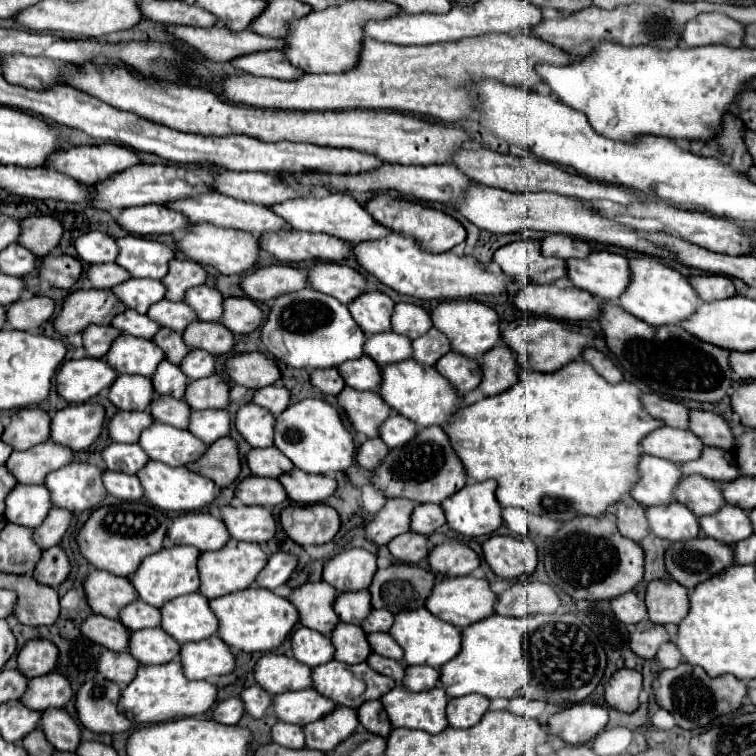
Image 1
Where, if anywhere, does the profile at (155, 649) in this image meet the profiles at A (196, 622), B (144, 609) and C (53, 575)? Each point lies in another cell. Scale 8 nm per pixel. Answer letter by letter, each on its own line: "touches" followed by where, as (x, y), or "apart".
A: touches (170, 635)
B: touches (145, 627)
C: apart

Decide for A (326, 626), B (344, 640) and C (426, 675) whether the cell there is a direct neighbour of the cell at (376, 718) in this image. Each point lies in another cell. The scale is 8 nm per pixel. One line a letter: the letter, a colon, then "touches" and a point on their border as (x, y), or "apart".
A: apart
B: apart
C: apart

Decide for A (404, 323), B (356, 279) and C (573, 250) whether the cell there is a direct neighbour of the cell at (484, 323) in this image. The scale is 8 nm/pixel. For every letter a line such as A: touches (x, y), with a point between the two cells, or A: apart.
A: touches (431, 319)
B: apart
C: apart

